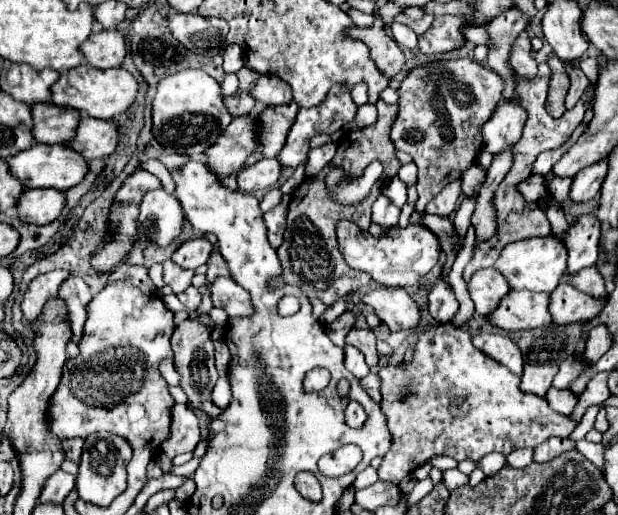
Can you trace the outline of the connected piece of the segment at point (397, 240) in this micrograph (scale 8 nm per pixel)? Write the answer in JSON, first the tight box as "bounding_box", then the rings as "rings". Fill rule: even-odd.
{"bounding_box":[338,221,440,287],"rings":[[[340,221],[338,245],[340,253],[352,269],[366,271],[376,283],[386,287],[416,285],[438,263],[440,257],[440,241],[426,225],[408,225],[404,229],[392,227],[382,239],[376,239],[370,233],[360,231],[360,227],[356,227],[352,221]]]}

